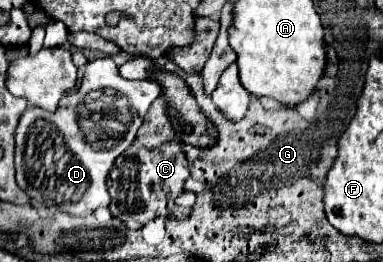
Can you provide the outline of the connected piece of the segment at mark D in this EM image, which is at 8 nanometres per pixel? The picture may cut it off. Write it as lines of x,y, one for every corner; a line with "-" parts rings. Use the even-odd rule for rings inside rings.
100,57
86,63
82,85
76,93
66,95
56,113
48,113
38,107
28,107
16,127
16,183
32,197
36,195
44,205
56,205
60,211
82,217
100,207
108,207
110,195
106,189
106,175
112,169
116,157
124,153
136,139
136,131
146,115
150,103
160,97
160,85
154,79
128,81
118,73
112,57

